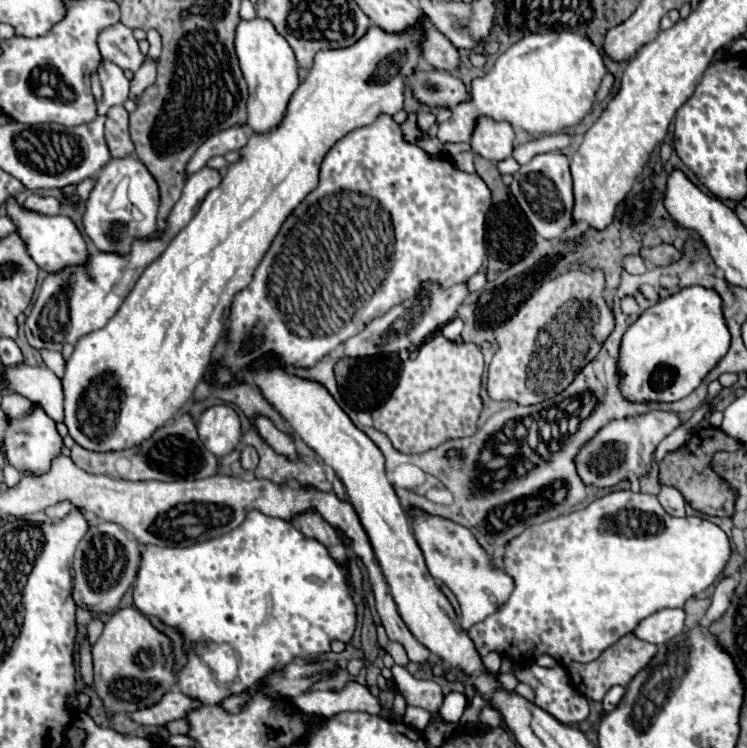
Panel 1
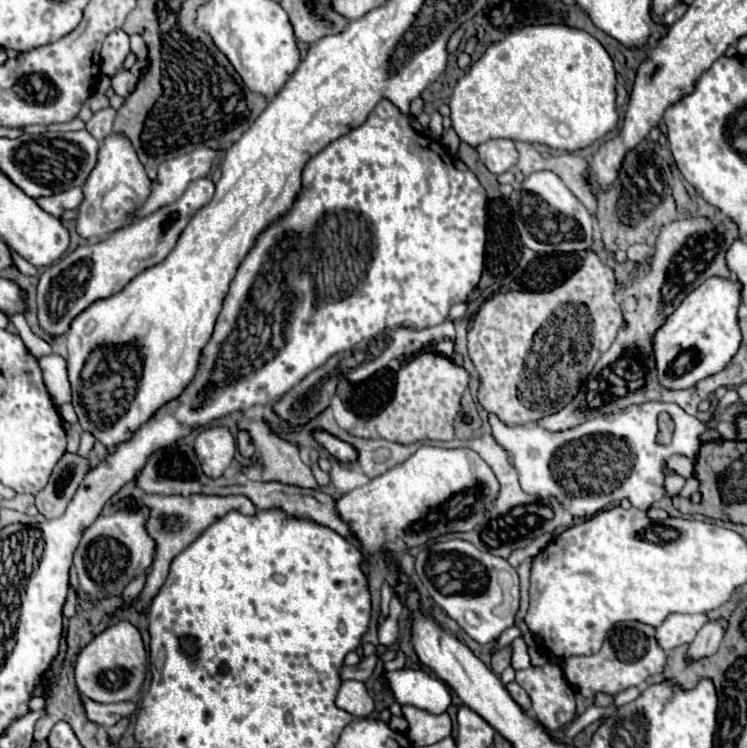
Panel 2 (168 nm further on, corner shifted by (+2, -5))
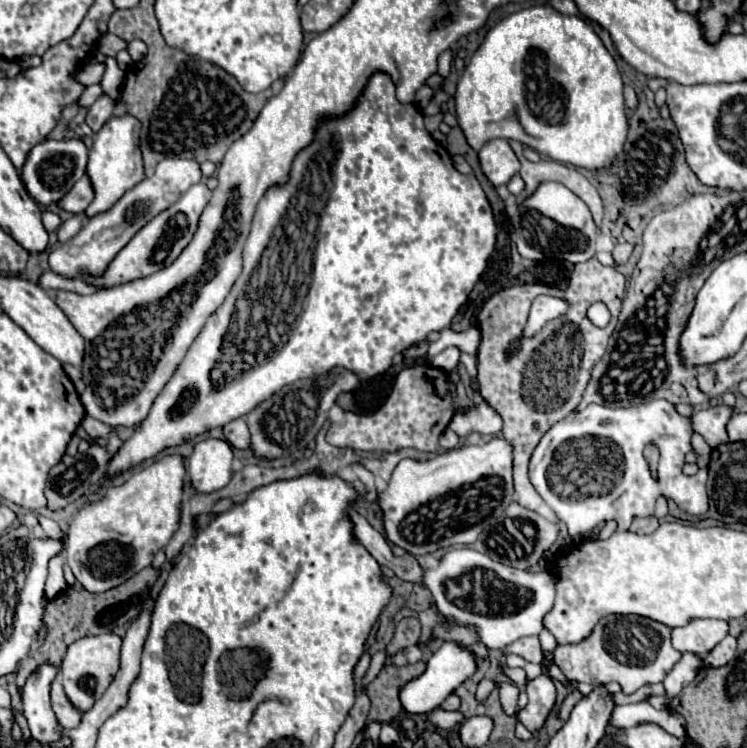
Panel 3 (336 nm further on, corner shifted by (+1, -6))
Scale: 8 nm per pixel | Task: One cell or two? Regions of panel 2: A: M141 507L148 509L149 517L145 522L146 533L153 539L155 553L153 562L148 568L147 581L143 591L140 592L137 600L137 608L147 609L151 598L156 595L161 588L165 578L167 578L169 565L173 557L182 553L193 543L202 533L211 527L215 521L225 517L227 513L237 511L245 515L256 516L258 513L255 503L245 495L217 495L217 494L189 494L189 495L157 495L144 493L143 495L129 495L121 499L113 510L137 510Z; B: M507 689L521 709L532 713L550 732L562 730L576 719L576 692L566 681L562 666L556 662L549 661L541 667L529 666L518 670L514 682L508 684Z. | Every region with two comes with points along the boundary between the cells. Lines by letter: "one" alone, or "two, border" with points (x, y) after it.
A: one
B: two, border (514, 682), (529, 697), (531, 712)

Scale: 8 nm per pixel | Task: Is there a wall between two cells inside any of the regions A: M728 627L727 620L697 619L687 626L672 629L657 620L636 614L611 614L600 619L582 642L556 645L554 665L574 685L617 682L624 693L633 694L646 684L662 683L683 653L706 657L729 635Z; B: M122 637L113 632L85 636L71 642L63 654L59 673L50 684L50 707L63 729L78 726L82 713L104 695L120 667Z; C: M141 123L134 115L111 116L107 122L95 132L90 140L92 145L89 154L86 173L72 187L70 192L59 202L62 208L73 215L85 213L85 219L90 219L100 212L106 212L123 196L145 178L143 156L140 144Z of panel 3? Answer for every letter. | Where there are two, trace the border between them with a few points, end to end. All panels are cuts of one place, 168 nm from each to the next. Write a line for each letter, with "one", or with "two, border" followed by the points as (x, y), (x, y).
A: two, border (672, 629), (672, 645), (682, 653)
B: two, border (58, 674), (66, 699), (75, 709), (83, 712)
C: two, border (86, 172), (94, 194), (85, 208), (85, 212)

